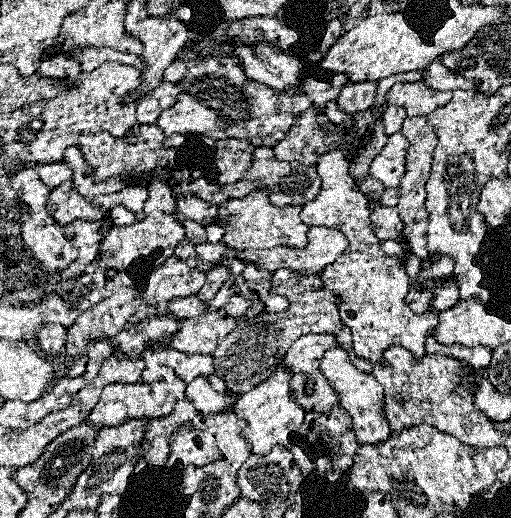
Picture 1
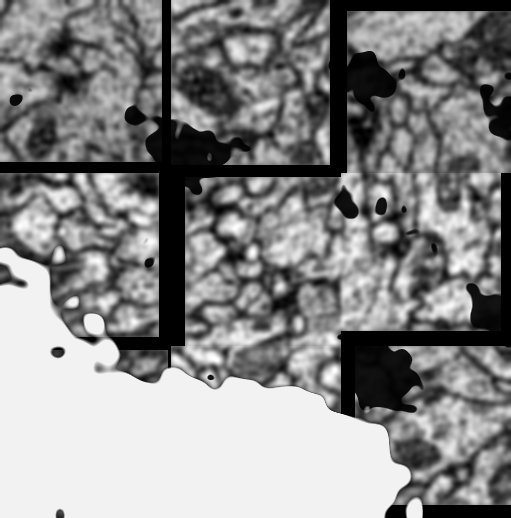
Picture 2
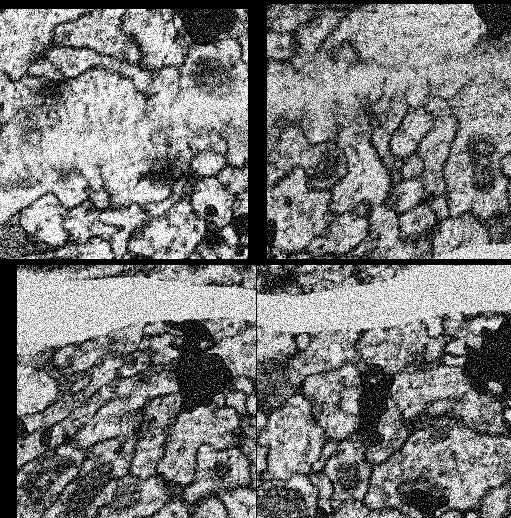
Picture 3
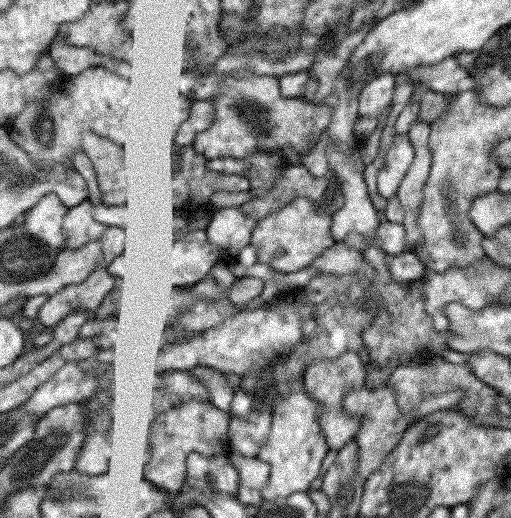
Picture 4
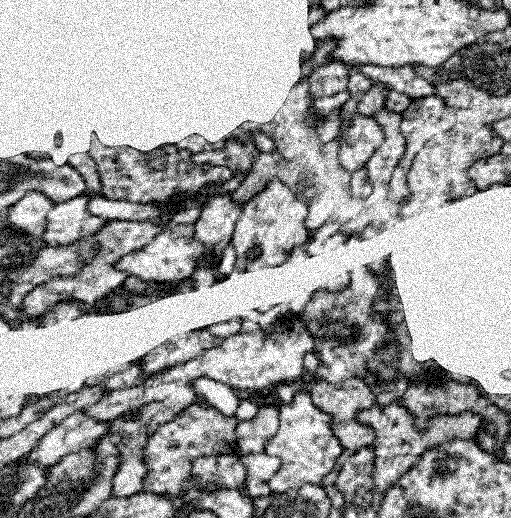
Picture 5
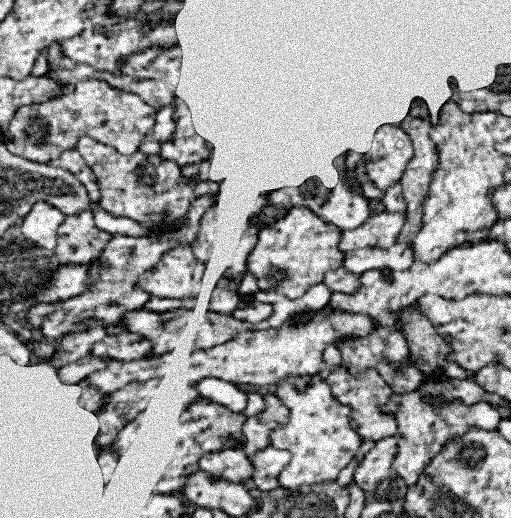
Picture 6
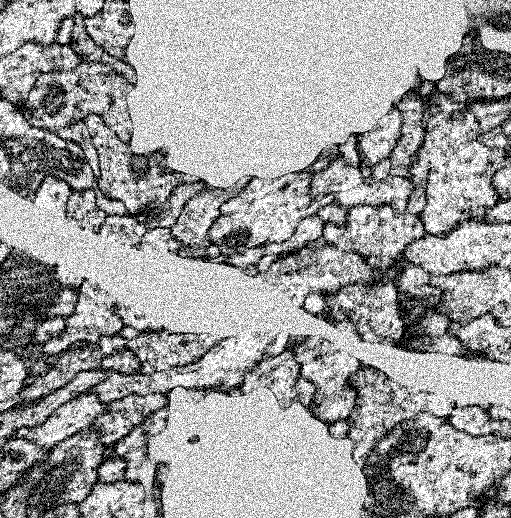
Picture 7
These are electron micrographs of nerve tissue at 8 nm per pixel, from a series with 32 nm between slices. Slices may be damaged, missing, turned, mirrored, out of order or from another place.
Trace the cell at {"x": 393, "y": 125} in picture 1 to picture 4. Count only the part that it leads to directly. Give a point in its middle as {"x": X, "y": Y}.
{"x": 406, "y": 119}

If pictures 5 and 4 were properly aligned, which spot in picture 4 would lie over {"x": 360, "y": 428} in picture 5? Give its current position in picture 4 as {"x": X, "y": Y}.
{"x": 347, "y": 417}

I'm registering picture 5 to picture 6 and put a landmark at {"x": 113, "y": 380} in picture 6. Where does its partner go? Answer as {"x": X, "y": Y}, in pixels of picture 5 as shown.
{"x": 105, "y": 410}

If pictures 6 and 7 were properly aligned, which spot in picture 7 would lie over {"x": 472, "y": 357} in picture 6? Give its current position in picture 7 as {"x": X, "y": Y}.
{"x": 465, "y": 311}

